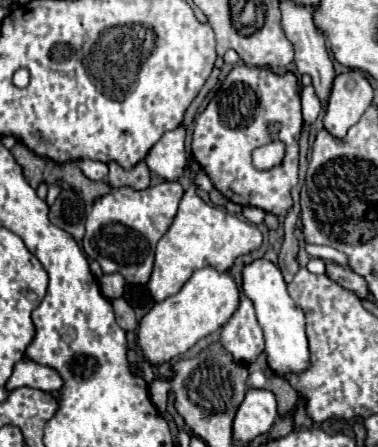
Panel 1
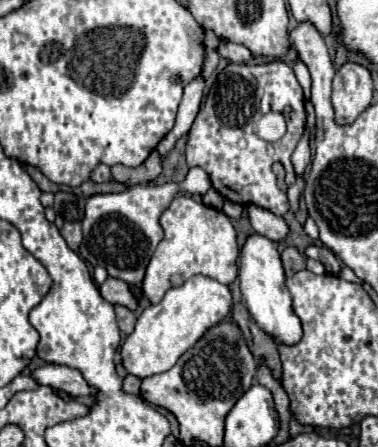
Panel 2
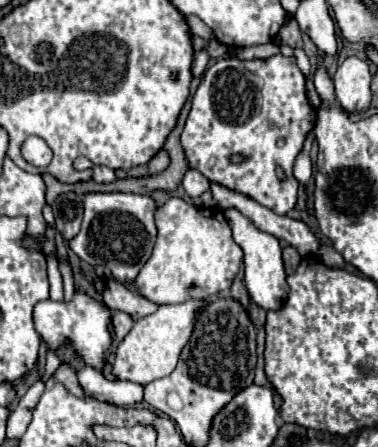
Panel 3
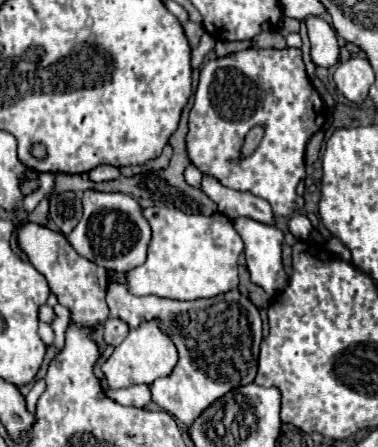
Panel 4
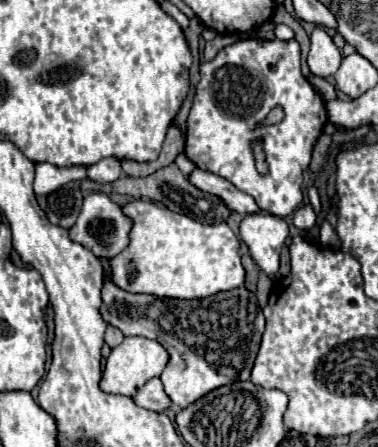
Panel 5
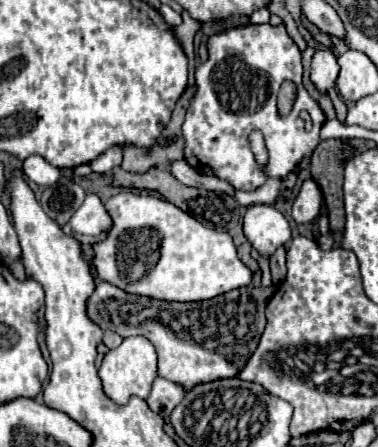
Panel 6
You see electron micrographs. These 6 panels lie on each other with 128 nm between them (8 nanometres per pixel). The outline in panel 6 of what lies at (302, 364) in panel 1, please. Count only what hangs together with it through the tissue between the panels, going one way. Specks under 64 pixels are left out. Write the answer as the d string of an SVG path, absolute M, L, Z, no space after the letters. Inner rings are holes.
M252 204L244 212L244 234L248 242L262 254L270 256L278 246L290 240L290 224L278 208L270 204Z

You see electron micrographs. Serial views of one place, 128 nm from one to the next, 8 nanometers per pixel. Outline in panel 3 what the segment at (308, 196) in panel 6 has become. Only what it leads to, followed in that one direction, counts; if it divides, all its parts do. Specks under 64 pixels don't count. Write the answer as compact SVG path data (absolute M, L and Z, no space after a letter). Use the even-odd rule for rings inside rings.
M210 184L210 192L222 210L236 208L246 218L250 218L260 230L286 240L290 246L294 246L300 252L300 256L316 254L318 240L302 220L294 220L290 216L278 216L270 208L256 204L256 200L252 200L244 194L232 192L220 184Z

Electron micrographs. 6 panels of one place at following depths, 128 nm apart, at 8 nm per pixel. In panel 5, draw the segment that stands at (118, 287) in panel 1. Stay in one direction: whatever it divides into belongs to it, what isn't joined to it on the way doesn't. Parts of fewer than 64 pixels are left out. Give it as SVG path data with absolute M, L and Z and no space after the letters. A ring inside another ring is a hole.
M108 280L104 282L102 288L100 314L106 324L118 328L124 336L146 336L160 342L166 348L170 358L160 380L170 400L180 408L196 402L206 392L218 386L232 384L236 380L248 380L264 332L264 314L256 302L256 294L252 294L244 286L228 292L218 292L202 300L172 300L172 298L156 298L150 294L130 294L118 288L116 284L110 284Z

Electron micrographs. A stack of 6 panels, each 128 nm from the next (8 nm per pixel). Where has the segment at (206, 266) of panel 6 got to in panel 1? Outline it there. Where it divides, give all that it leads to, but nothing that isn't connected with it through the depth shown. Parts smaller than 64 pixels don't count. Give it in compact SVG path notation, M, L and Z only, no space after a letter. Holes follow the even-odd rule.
M190 188L184 192L178 212L168 228L168 232L160 238L156 246L156 260L154 270L148 282L148 290L156 302L176 294L184 282L200 268L210 266L218 272L228 272L234 260L242 254L248 254L256 250L262 242L262 232L242 218L218 208L210 206L204 200L196 196L196 192Z

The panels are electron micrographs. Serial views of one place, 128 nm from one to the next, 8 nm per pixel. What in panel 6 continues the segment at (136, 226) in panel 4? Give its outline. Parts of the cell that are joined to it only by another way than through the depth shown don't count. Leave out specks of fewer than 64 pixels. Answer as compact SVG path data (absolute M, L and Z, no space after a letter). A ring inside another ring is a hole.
M88 194L78 212L70 218L68 224L62 226L64 234L76 238L80 244L100 242L110 230L112 220L96 194Z

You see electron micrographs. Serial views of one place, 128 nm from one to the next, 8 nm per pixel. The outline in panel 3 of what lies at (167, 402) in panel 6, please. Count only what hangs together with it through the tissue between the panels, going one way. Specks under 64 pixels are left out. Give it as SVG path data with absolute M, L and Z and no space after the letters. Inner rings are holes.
M94 368L78 370L78 378L84 392L100 402L108 402L116 406L134 406L142 402L144 396L144 388L140 384L124 382L124 380L106 380Z

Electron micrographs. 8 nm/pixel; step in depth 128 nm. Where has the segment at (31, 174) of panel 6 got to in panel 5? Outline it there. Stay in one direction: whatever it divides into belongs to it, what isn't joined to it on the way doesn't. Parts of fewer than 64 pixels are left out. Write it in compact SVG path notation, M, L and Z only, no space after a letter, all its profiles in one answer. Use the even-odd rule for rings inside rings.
M46 162L36 164L36 176L34 176L34 192L36 194L50 194L56 188L72 182L72 180L82 180L86 178L86 168L84 166L70 166L70 168L58 168Z

